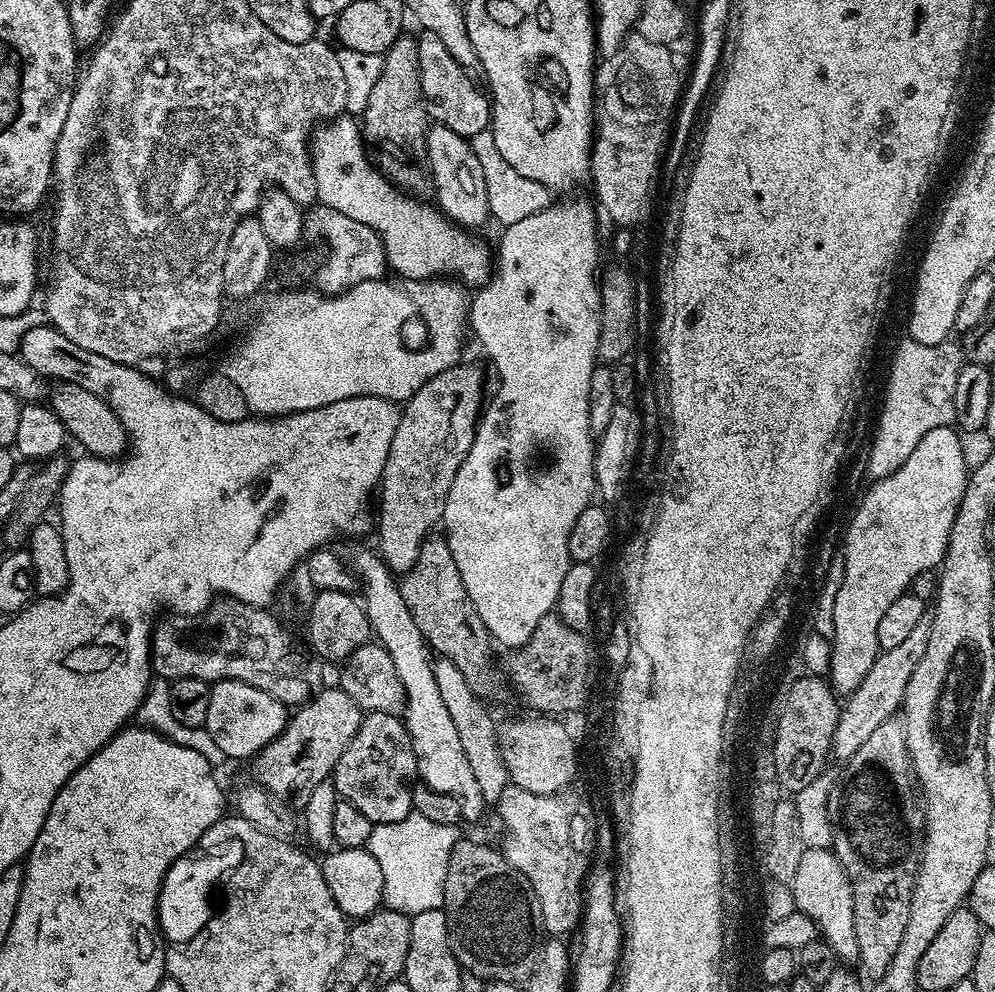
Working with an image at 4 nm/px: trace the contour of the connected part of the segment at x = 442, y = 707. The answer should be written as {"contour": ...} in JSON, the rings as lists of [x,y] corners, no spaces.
{"contour":[[[360,542],[345,543],[348,545],[339,549],[338,555],[359,581],[359,591],[364,591],[362,603],[364,613],[368,615],[368,625],[372,628],[372,636],[383,646],[386,654],[390,654],[390,662],[394,662],[394,670],[398,678],[402,678],[402,686],[406,690],[406,706],[402,719],[408,736],[412,739],[419,779],[424,779],[434,791],[460,800],[461,814],[468,820],[476,820],[484,812],[486,797],[470,770],[470,762],[466,762],[466,750],[462,750],[462,742],[458,742],[454,718],[450,718],[450,710],[446,710],[446,702],[442,702],[442,694],[438,694],[438,684],[434,682],[432,673],[434,660],[430,649],[424,643],[418,626],[414,626],[414,618],[410,618],[406,602],[402,602],[397,581],[388,580],[388,565],[373,549],[371,552],[356,543]]]}

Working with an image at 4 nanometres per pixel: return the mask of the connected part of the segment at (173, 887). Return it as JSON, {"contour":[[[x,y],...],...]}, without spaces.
{"contour":[[[215,846],[209,847],[208,852],[201,856],[189,854],[180,856],[172,863],[170,870],[164,875],[164,881],[160,887],[160,901],[156,903],[156,917],[160,923],[160,934],[169,945],[179,946],[188,944],[190,938],[194,938],[203,930],[214,915],[214,904],[212,908],[212,891],[223,885],[231,876],[232,871],[244,860],[244,852],[219,852]]]}

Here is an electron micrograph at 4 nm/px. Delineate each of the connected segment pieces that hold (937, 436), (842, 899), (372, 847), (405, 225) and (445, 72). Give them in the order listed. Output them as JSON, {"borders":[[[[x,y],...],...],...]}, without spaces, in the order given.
{"borders":[[[[952,426],[930,430],[930,434],[926,434],[918,446],[914,446],[914,454],[910,454],[910,458],[906,458],[906,462],[902,462],[894,474],[879,477],[873,483],[876,485],[859,497],[855,505],[856,513],[843,529],[844,573],[842,586],[838,586],[838,598],[834,598],[834,634],[830,638],[831,658],[827,673],[832,690],[837,694],[855,691],[862,678],[866,678],[870,666],[874,666],[876,657],[882,651],[876,641],[882,614],[886,614],[888,607],[911,589],[912,580],[918,578],[918,574],[939,569],[944,563],[950,530],[954,526],[970,471],[970,464],[964,461],[964,444],[960,439],[961,433]]],[[[805,847],[798,862],[798,870],[794,870],[790,887],[794,894],[796,911],[804,912],[811,918],[817,933],[832,948],[833,954],[841,961],[859,961],[858,938],[854,930],[854,894],[850,878],[846,878],[846,870],[842,870],[842,862],[838,862],[831,847]]],[[[419,814],[402,818],[400,822],[375,825],[366,847],[378,858],[378,866],[382,866],[383,903],[395,912],[409,914],[443,908],[446,866],[457,839],[454,825]]],[[[341,114],[335,120],[321,123],[310,137],[316,200],[326,205],[327,208],[346,214],[346,218],[354,218],[354,222],[362,222],[362,226],[370,226],[370,230],[377,232],[384,243],[384,257],[388,259],[388,268],[396,271],[395,275],[405,281],[419,282],[433,278],[455,278],[465,286],[487,284],[494,275],[493,249],[488,249],[476,237],[479,235],[461,228],[459,224],[452,223],[439,207],[431,203],[430,205],[423,204],[420,201],[423,199],[405,192],[403,188],[396,187],[383,172],[377,170],[370,159],[361,125],[357,121],[355,124],[351,118],[353,118],[351,115]]],[[[421,31],[418,36],[418,70],[422,74],[422,98],[428,111],[429,121],[446,126],[446,130],[454,130],[454,134],[471,137],[479,132],[489,131],[492,118],[492,106],[485,89],[472,84],[469,69],[463,68],[460,63],[446,50],[445,44],[435,34]]]]}

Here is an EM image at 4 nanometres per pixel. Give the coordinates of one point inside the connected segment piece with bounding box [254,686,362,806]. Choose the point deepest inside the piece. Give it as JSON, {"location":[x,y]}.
{"location":[305,754]}

